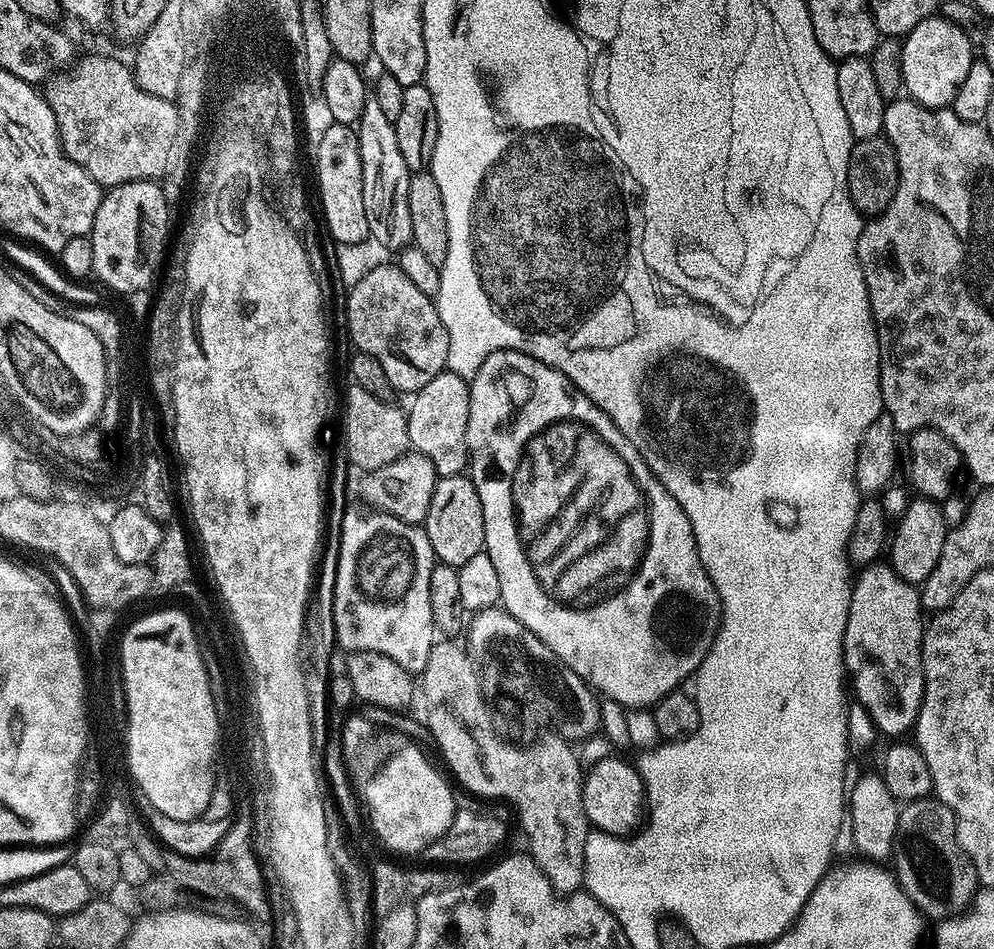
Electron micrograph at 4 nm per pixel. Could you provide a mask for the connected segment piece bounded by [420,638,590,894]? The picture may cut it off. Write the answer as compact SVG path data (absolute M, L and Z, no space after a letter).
M440 638L432 645L430 658L421 673L424 704L428 710L428 728L444 755L450 771L464 788L476 796L493 796L496 800L509 800L520 815L520 824L532 843L530 855L544 871L554 891L567 894L581 891L584 883L584 847L590 831L588 816L584 813L584 776L580 760L571 743L555 739L555 744L538 744L534 748L515 748L496 733L492 725L493 709L480 689L478 670L469 659L467 651L456 645L452 638Z

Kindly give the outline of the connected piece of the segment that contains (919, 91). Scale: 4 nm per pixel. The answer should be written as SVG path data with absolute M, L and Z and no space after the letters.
M933 14L918 22L918 26L903 37L902 43L903 91L927 108L949 107L954 94L958 94L958 86L962 86L962 81L966 79L966 70L970 70L972 65L973 41L958 26L954 26L954 22Z

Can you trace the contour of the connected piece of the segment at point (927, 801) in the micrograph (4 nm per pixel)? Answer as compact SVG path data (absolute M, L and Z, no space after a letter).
M925 798L905 803L899 814L891 859L896 860L894 875L902 890L929 921L957 916L971 904L978 881L974 866L956 837L956 819L950 806L935 798Z

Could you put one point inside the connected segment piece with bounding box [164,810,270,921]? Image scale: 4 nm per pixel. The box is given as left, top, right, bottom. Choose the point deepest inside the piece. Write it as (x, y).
(232, 872)

